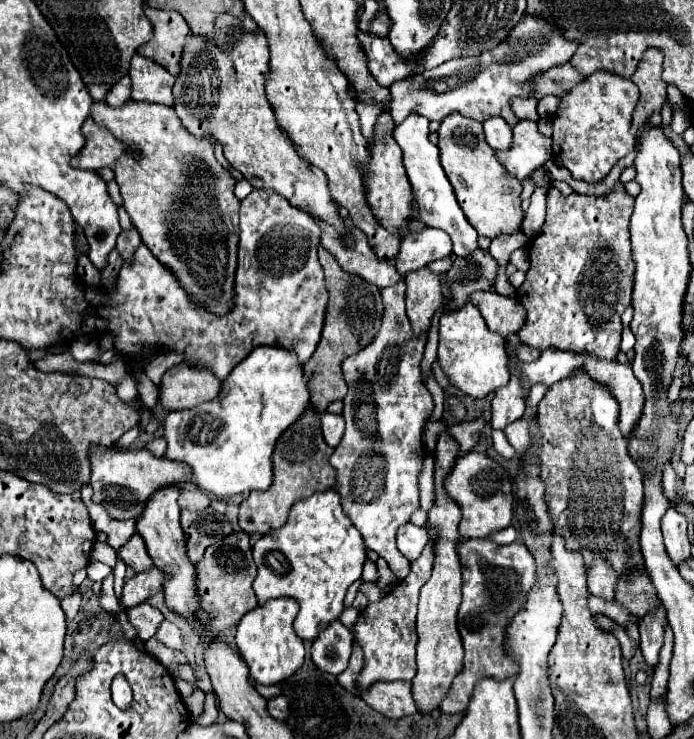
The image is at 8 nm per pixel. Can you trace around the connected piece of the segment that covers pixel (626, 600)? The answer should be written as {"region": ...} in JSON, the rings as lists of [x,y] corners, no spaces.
{"region":[[[630,574],[622,576],[616,587],[616,601],[622,603],[636,617],[644,617],[648,611],[656,609],[660,599],[649,576]]]}

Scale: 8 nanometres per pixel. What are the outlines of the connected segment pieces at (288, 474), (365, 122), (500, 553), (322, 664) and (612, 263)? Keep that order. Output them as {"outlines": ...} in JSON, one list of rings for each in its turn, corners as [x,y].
{"outlines":[[[[314,409],[306,411],[288,431],[282,433],[282,437],[276,443],[274,449],[274,483],[268,491],[252,491],[246,501],[240,505],[238,523],[240,529],[248,535],[252,533],[268,533],[272,529],[278,529],[286,523],[290,507],[316,491],[326,491],[328,487],[334,487],[336,477],[332,471],[332,465],[328,463],[328,457],[332,455],[332,447],[328,447],[320,435],[320,417]]],[[[358,103],[356,105],[356,111],[360,115],[360,127],[362,127],[362,135],[366,137],[368,143],[372,143],[372,131],[374,131],[374,125],[376,125],[376,119],[384,113],[384,105],[364,105],[364,103]]],[[[462,539],[460,549],[460,563],[462,563],[462,605],[458,611],[458,631],[464,643],[464,665],[462,671],[454,677],[452,687],[448,691],[448,695],[442,699],[440,703],[440,711],[446,715],[456,715],[456,713],[464,713],[468,707],[468,701],[472,697],[474,685],[484,679],[484,677],[492,677],[498,681],[504,681],[508,677],[512,677],[516,673],[516,663],[508,659],[508,653],[504,651],[504,627],[508,625],[508,619],[512,619],[512,615],[516,615],[516,611],[524,605],[526,593],[532,587],[532,555],[530,551],[524,547],[524,543],[510,543],[510,545],[498,545],[492,539]]],[[[336,621],[332,627],[326,627],[312,643],[312,661],[320,671],[340,675],[348,667],[350,651],[352,633],[340,621]]],[[[620,181],[614,183],[612,191],[598,197],[598,195],[580,195],[580,193],[572,193],[568,197],[564,197],[558,189],[550,189],[548,195],[548,213],[546,213],[546,221],[542,225],[542,231],[536,239],[532,239],[530,247],[528,247],[528,255],[530,255],[530,269],[526,273],[526,281],[516,289],[516,297],[518,301],[524,305],[528,317],[526,317],[526,325],[518,331],[520,339],[530,345],[536,347],[540,351],[544,349],[562,349],[562,351],[576,351],[576,353],[592,353],[598,359],[616,359],[618,353],[618,345],[620,345],[620,335],[622,335],[622,323],[620,323],[620,315],[624,313],[624,309],[630,305],[630,295],[632,295],[632,271],[634,271],[634,263],[632,263],[632,245],[630,245],[630,217],[632,217],[632,203],[634,197],[630,197],[624,189],[624,185]]]]}

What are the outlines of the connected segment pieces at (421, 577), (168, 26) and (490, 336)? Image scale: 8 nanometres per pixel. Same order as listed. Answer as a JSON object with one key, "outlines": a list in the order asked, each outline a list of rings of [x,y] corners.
{"outlines":[[[[434,539],[428,541],[426,549],[418,559],[412,561],[410,573],[390,591],[386,597],[378,603],[370,603],[364,611],[360,611],[360,617],[354,625],[354,637],[358,639],[362,651],[364,651],[364,671],[360,673],[360,687],[368,687],[372,681],[378,679],[412,679],[416,675],[416,609],[418,609],[418,595],[420,589],[430,573],[434,563]]],[[[146,7],[146,15],[154,25],[154,39],[144,43],[138,53],[156,61],[176,77],[180,71],[186,37],[190,35],[188,23],[178,11],[160,11]]],[[[464,305],[454,313],[440,317],[438,331],[438,363],[448,375],[450,383],[474,399],[484,399],[510,381],[506,339],[490,331],[476,307]]]]}

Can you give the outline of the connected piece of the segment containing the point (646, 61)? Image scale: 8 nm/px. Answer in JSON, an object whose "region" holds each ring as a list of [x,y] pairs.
{"region":[[[648,49],[632,75],[632,81],[640,89],[640,99],[634,111],[632,127],[640,129],[656,111],[662,111],[666,103],[666,83],[662,81],[662,51]]]}

